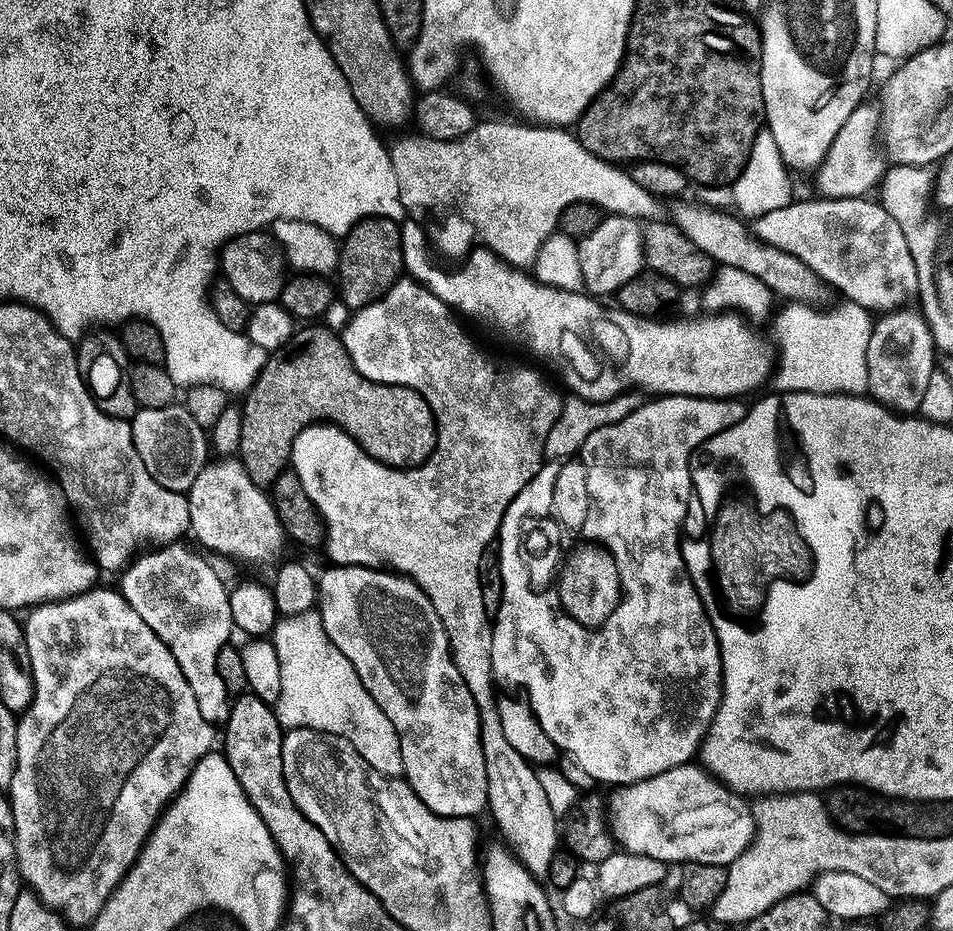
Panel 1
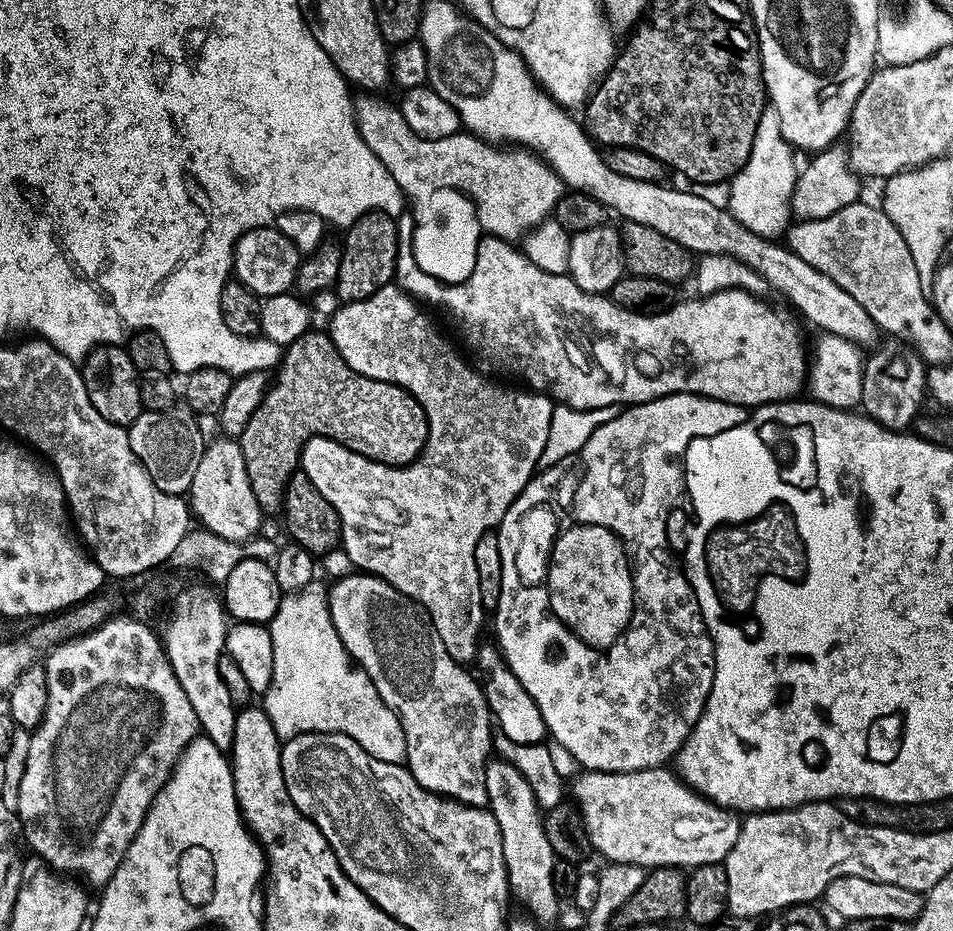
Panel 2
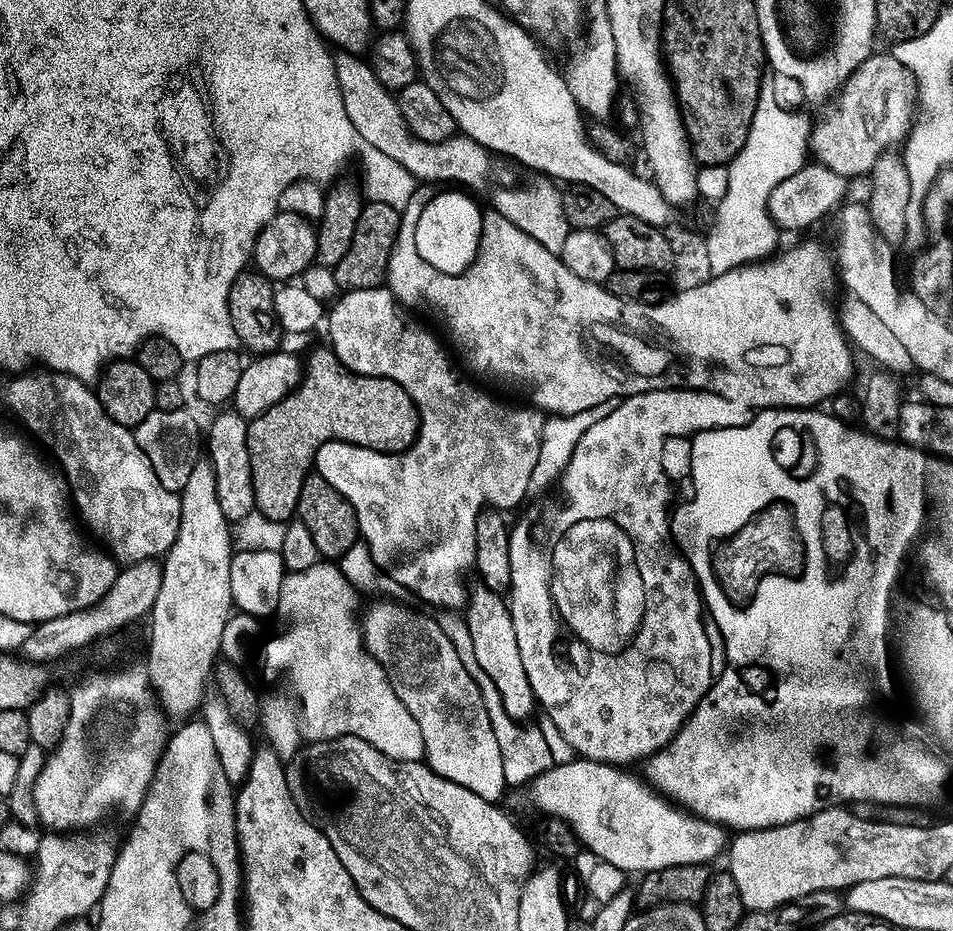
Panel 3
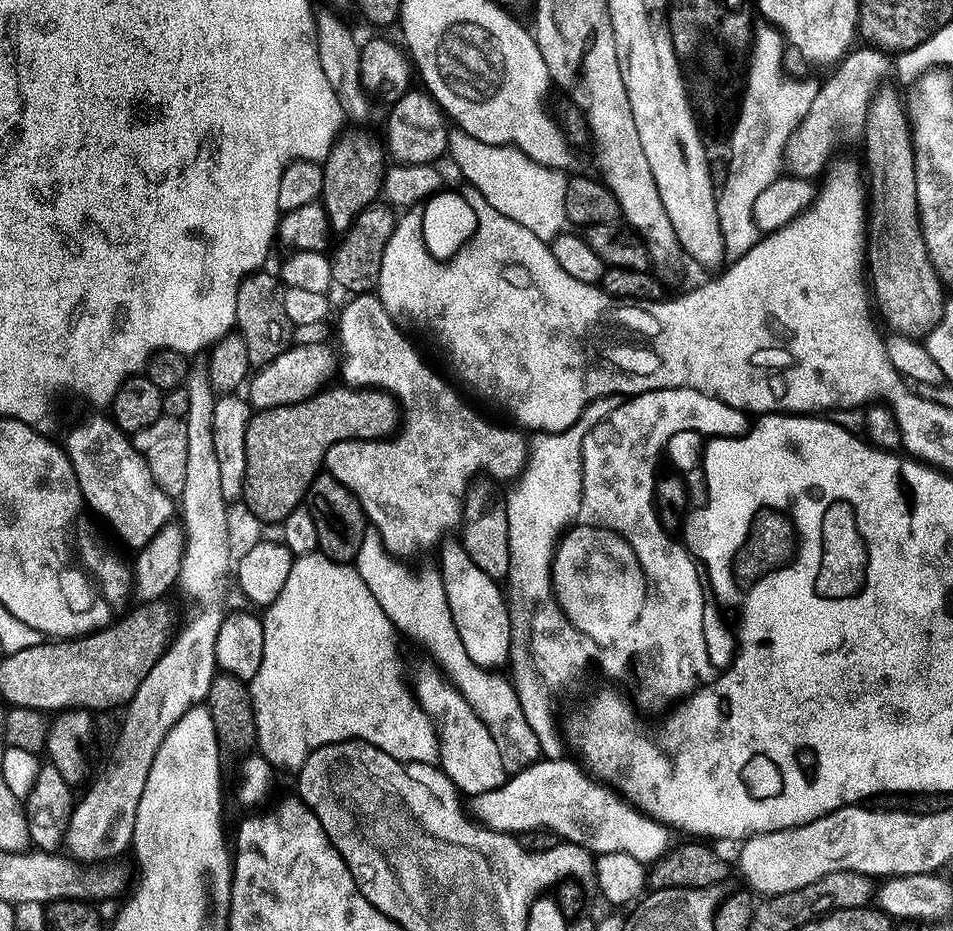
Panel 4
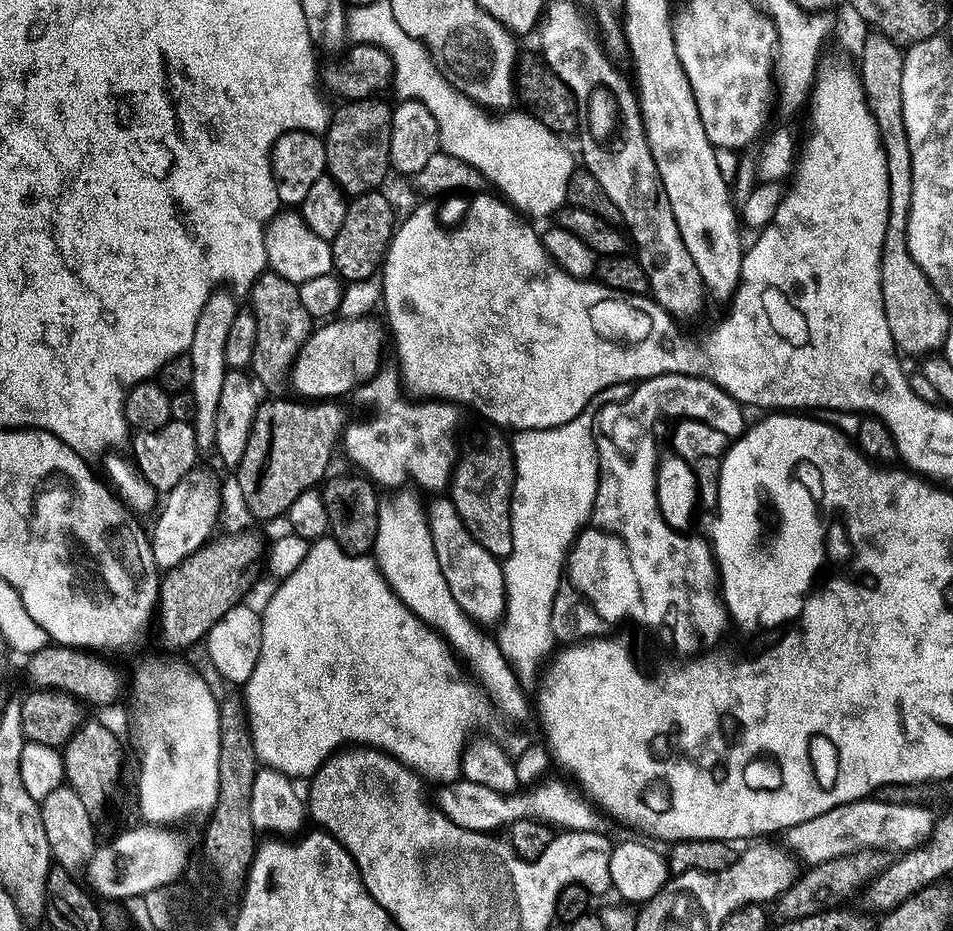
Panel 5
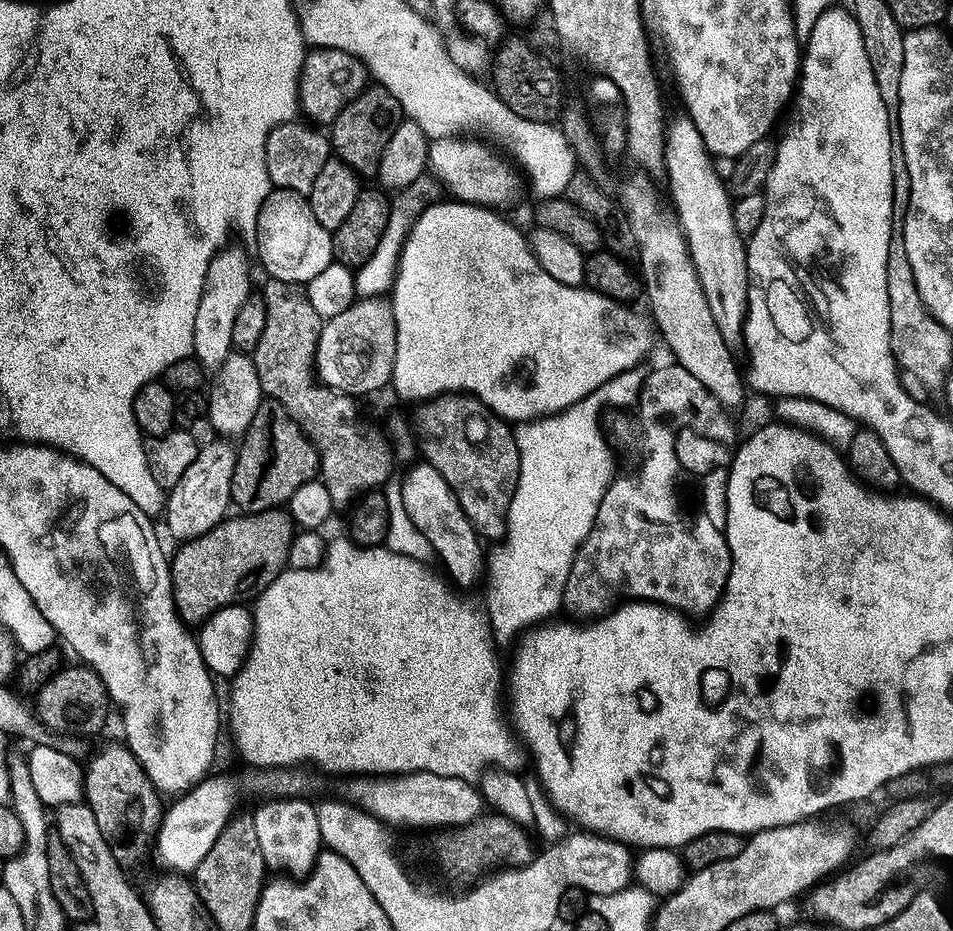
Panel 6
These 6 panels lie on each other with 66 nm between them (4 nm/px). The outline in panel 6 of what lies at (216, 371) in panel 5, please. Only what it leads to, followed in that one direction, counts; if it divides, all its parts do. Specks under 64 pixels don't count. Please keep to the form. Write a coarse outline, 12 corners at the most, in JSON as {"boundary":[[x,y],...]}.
{"boundary":[[248,256],[212,257],[194,314],[191,355],[215,370],[233,351],[238,310],[253,295]]}

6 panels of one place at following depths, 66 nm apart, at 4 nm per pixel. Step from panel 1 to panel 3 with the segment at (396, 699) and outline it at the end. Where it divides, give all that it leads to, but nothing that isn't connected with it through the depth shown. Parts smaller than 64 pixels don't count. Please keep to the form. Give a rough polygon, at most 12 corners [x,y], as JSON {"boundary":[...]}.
{"boundary":[[388,600],[362,635],[428,767],[493,802],[502,750],[443,627]]}

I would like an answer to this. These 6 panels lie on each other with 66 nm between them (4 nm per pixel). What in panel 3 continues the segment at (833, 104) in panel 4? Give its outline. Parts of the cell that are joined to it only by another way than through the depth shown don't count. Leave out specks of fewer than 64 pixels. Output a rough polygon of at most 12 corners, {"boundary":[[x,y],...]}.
{"boundary":[[890,52],[852,72],[809,153],[867,175],[910,133],[915,77]]}

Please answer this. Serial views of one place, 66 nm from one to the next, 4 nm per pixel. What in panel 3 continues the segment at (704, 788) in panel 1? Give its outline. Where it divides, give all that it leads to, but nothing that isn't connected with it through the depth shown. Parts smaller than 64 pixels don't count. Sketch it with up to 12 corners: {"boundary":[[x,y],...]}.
{"boundary":[[577,758],[532,804],[626,874],[706,864],[726,829]]}

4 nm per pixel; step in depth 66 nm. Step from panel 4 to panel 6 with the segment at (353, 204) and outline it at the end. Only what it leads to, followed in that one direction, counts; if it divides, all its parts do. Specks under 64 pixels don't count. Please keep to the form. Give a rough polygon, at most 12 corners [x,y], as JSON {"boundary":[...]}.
{"boundary":[[365,87],[330,125],[335,159],[376,176],[398,98]]}

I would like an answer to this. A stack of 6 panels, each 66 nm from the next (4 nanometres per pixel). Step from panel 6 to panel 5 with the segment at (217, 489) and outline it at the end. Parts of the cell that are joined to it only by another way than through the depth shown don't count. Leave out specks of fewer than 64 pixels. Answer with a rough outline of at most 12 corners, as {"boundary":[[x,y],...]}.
{"boundary":[[193,474],[150,528],[157,569],[213,539],[220,496]]}

